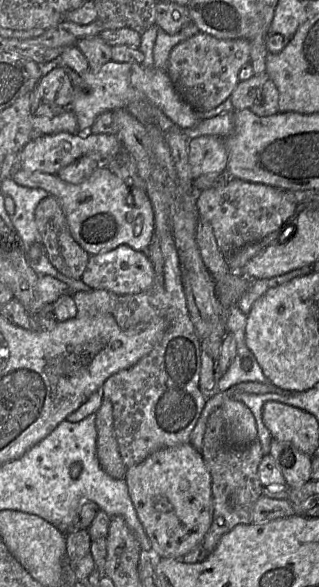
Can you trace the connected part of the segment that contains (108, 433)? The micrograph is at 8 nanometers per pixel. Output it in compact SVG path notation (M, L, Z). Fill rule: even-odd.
M103 397L96 412L96 454L100 466L111 477L125 479L128 467L123 462L113 427L113 406L110 400Z

